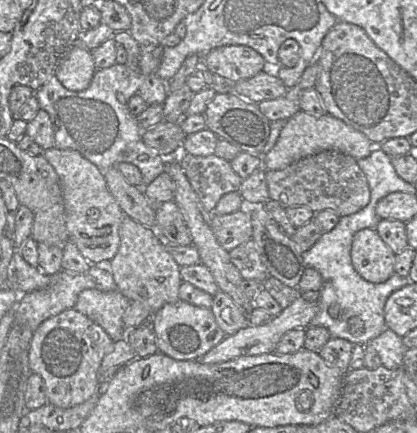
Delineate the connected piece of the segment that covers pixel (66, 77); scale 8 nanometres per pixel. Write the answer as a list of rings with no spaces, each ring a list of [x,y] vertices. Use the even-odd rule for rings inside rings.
[[[75,43],[61,58],[55,75],[66,89],[79,92],[89,87],[96,70],[92,52]]]

